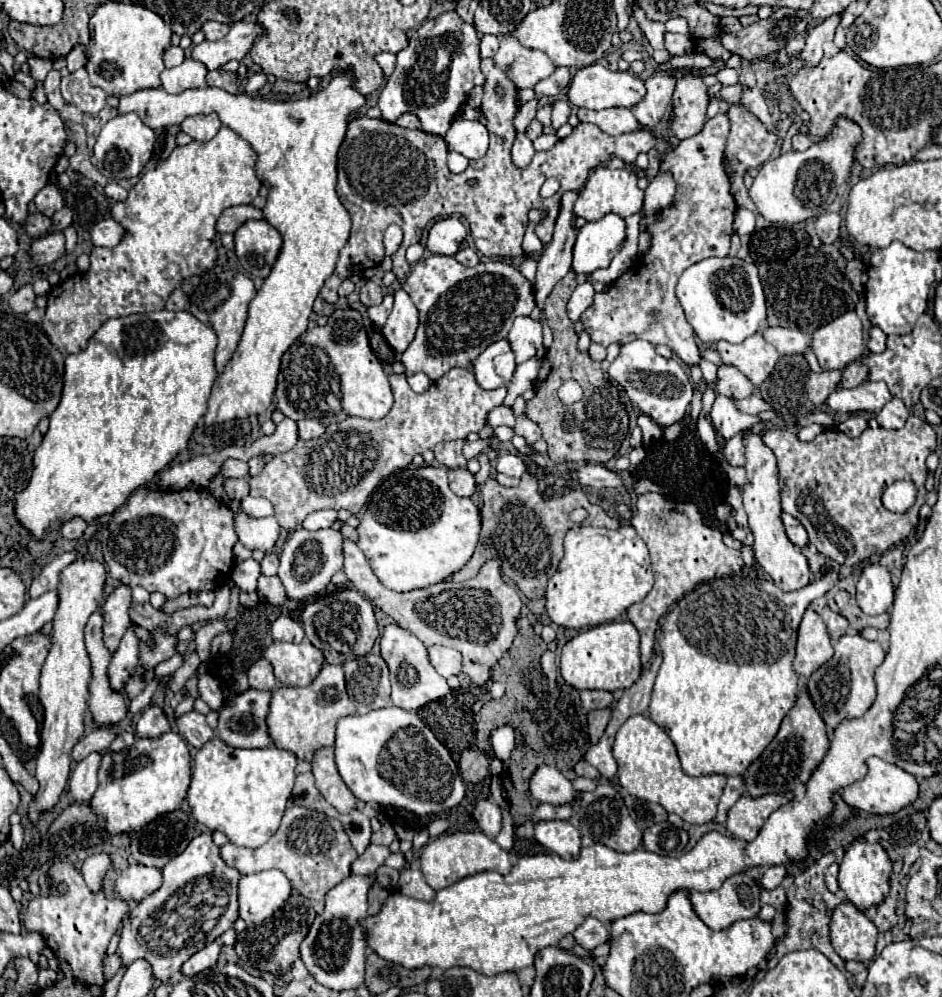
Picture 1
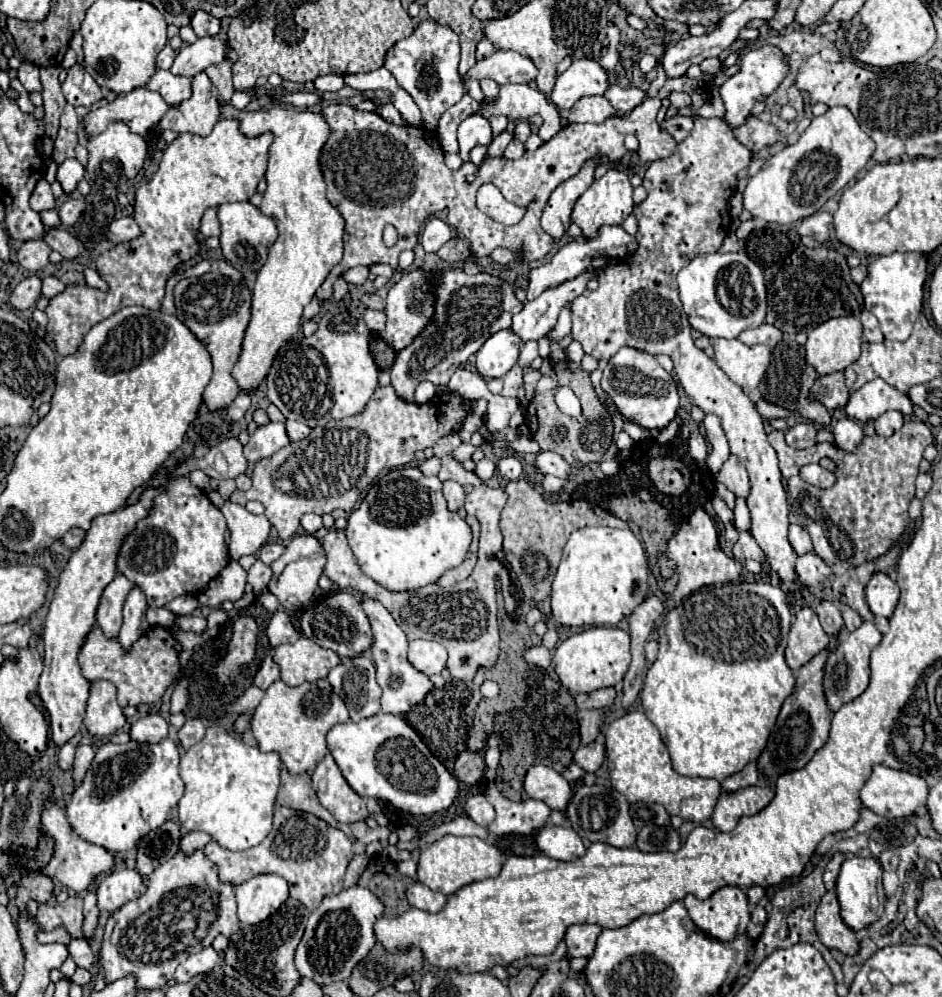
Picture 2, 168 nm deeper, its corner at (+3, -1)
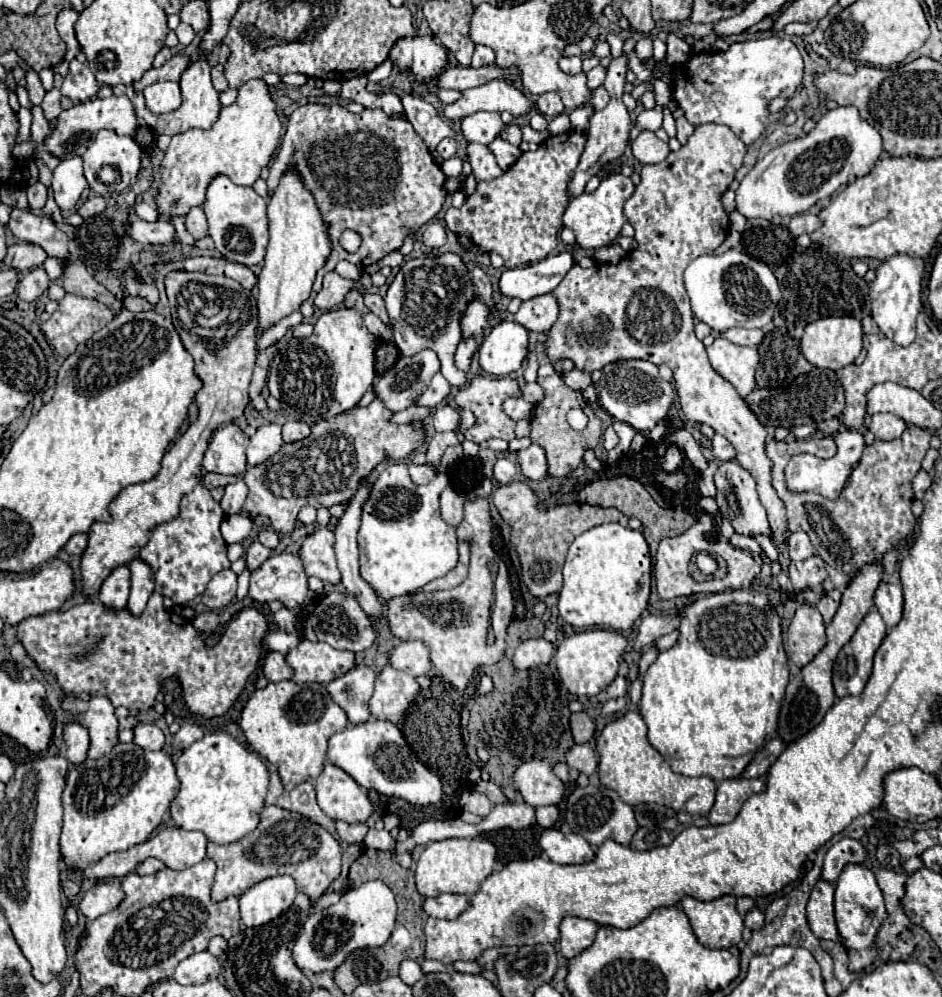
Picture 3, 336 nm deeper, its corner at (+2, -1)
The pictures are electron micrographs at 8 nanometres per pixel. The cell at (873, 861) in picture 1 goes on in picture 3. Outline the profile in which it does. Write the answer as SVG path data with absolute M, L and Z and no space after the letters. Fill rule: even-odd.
M846 865L836 881L834 893L834 913L836 913L836 927L842 939L842 945L848 949L848 971L858 973L876 959L876 933L880 923L884 921L884 897L874 879L874 873L866 865ZM868 915L872 915L872 923L866 925Z

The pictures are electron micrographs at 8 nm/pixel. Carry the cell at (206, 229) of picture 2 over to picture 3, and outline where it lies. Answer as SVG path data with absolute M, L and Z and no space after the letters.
M192 207L192 209L188 211L188 215L184 217L184 225L186 225L188 233L190 233L194 239L202 239L202 237L208 235L202 207Z

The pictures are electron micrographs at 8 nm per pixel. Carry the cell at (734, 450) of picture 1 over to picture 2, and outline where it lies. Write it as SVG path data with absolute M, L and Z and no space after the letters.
M729 455L729 459L723 463L717 481L725 483L729 491L733 491L737 497L747 497L749 493L749 479L747 479L747 469L739 461L737 455Z

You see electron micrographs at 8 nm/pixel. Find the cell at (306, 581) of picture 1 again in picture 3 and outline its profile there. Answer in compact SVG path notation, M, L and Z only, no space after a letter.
M282 551L268 557L256 571L252 571L248 595L258 603L272 603L278 599L288 609L294 609L302 605L308 593L306 579L300 559L294 553Z

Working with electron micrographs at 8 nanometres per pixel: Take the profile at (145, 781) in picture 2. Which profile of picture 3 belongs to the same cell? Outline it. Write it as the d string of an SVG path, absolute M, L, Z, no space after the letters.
M118 743L112 753L100 759L86 759L68 771L66 785L62 791L64 811L60 837L60 851L66 867L70 871L86 869L98 863L104 855L114 851L126 851L132 845L146 841L152 831L162 823L162 815L168 811L172 797L176 797L178 777L172 759L164 751L144 751L134 743Z

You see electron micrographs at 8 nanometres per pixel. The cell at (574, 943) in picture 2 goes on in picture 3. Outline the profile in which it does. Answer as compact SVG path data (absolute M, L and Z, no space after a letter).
M564 917L560 923L560 953L566 959L576 957L576 953L584 951L588 945L594 943L598 925L588 919L580 917Z

